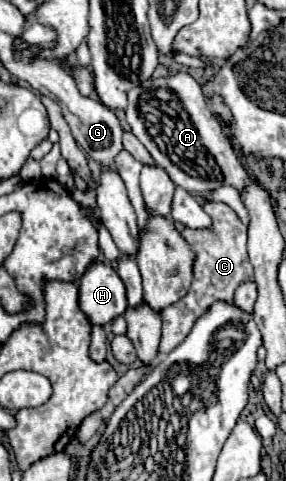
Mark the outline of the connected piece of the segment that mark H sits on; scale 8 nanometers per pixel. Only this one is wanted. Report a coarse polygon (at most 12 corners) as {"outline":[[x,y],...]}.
{"outline":[[106,261],[80,277],[80,309],[106,325],[128,307],[126,289]]}

